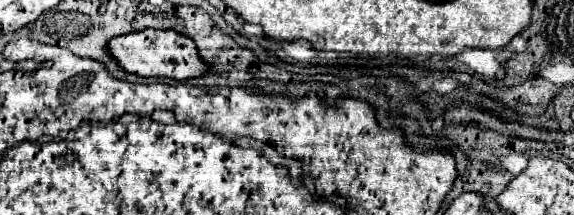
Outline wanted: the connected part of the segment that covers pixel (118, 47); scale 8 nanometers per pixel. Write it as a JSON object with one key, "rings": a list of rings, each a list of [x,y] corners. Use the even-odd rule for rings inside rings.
{"rings":[[[146,28],[142,32],[130,32],[130,34],[118,36],[110,40],[106,46],[108,46],[108,54],[116,60],[116,64],[124,72],[130,72],[136,76],[168,76],[174,80],[186,80],[186,78],[196,78],[200,74],[206,74],[210,68],[200,60],[194,42],[174,30]]]}

